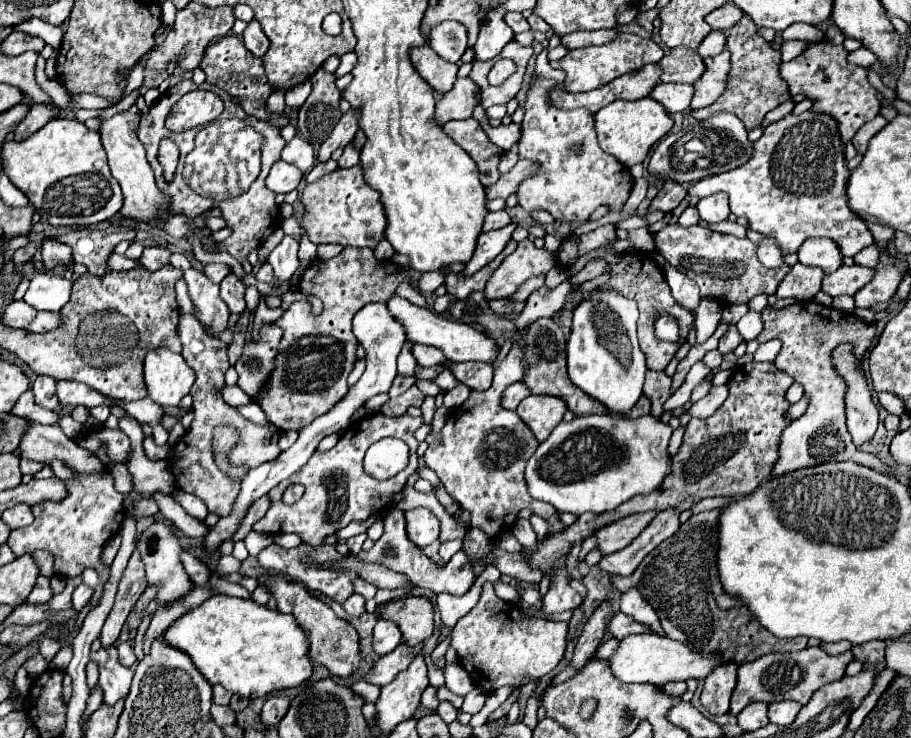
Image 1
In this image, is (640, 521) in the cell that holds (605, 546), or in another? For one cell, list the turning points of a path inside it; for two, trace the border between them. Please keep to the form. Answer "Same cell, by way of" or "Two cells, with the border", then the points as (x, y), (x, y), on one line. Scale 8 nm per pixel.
Same cell, by way of (624, 533)

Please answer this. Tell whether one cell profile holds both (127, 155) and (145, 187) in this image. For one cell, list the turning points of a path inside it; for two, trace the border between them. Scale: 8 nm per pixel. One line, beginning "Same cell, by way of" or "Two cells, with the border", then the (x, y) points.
Same cell, by way of (140, 171)

